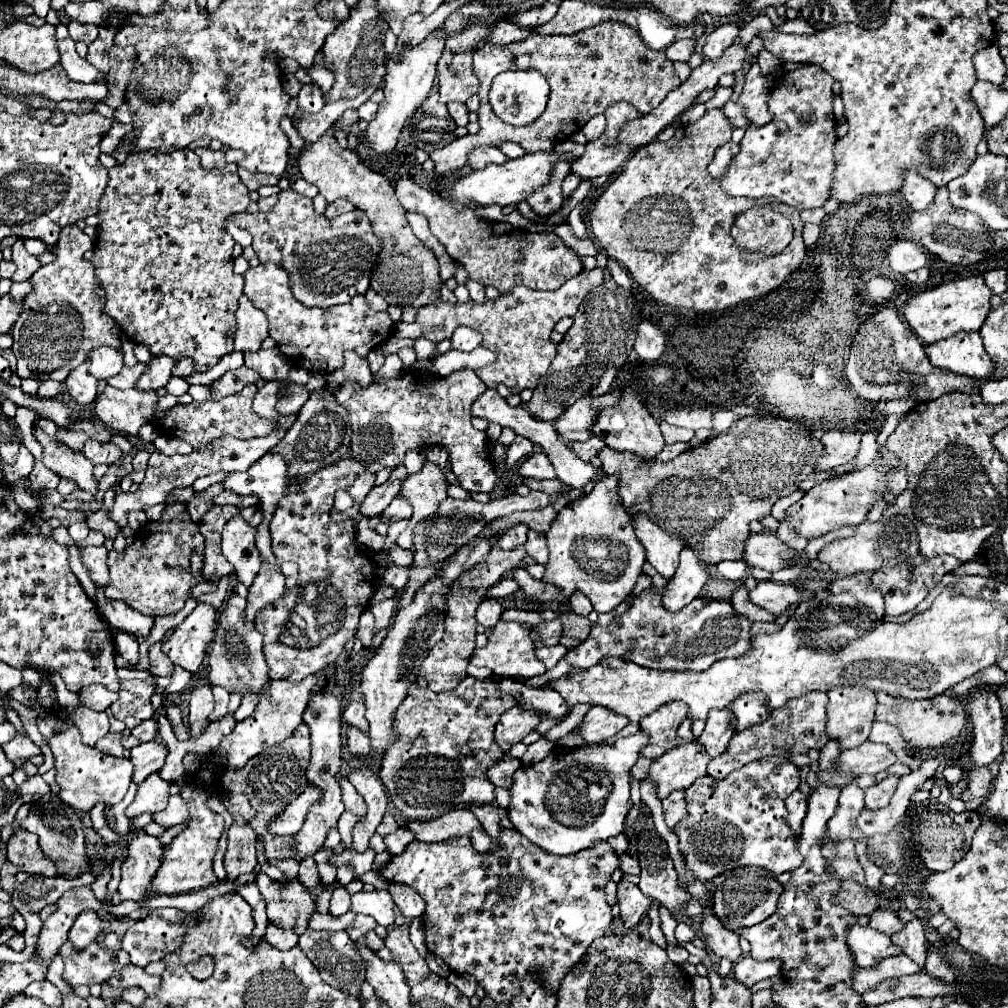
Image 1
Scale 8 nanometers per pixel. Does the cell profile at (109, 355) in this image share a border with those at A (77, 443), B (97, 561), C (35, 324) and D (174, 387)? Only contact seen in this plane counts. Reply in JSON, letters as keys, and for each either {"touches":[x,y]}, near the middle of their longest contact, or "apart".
{"A":"apart","B":"apart","C":{"touches":[99,347]},"D":"apart"}

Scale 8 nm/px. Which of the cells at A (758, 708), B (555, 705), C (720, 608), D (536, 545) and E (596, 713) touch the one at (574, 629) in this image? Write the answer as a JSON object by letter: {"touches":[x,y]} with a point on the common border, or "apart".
{"A":"apart","B":"apart","C":{"touches":[587,637]},"D":"apart","E":"apart"}

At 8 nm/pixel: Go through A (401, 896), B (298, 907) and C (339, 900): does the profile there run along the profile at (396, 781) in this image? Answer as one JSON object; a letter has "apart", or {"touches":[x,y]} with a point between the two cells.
{"A":"apart","B":"apart","C":"apart"}

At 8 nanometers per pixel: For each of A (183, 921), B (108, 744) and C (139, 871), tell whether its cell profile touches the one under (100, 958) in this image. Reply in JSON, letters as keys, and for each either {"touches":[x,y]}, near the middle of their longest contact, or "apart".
{"A":{"touches":[127,954]},"B":"apart","C":"apart"}

